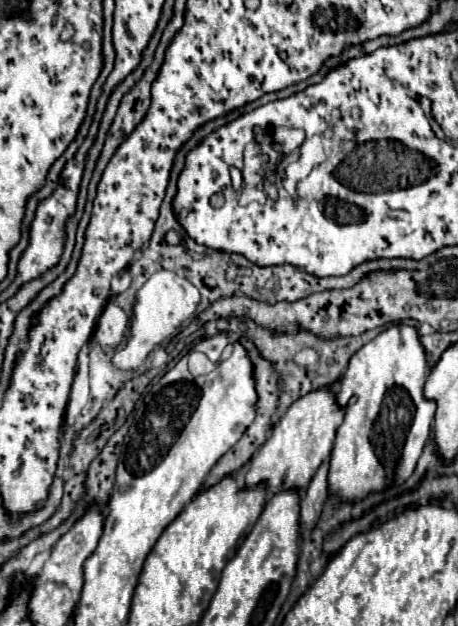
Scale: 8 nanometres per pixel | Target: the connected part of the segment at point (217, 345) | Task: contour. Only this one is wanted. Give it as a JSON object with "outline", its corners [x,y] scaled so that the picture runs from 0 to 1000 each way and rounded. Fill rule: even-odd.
{"outline":[[[474,532],[474,535],[465,535],[465,538],[448,542],[448,545],[439,545],[434,551],[426,551],[426,558],[439,561],[439,564],[448,564],[461,577],[474,577],[496,551],[500,551],[500,535]]]}

